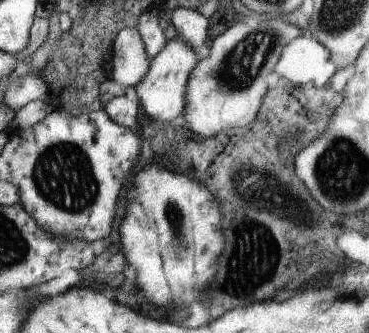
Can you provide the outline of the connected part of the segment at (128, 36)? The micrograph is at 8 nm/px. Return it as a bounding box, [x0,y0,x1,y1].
[113,28,153,87]

